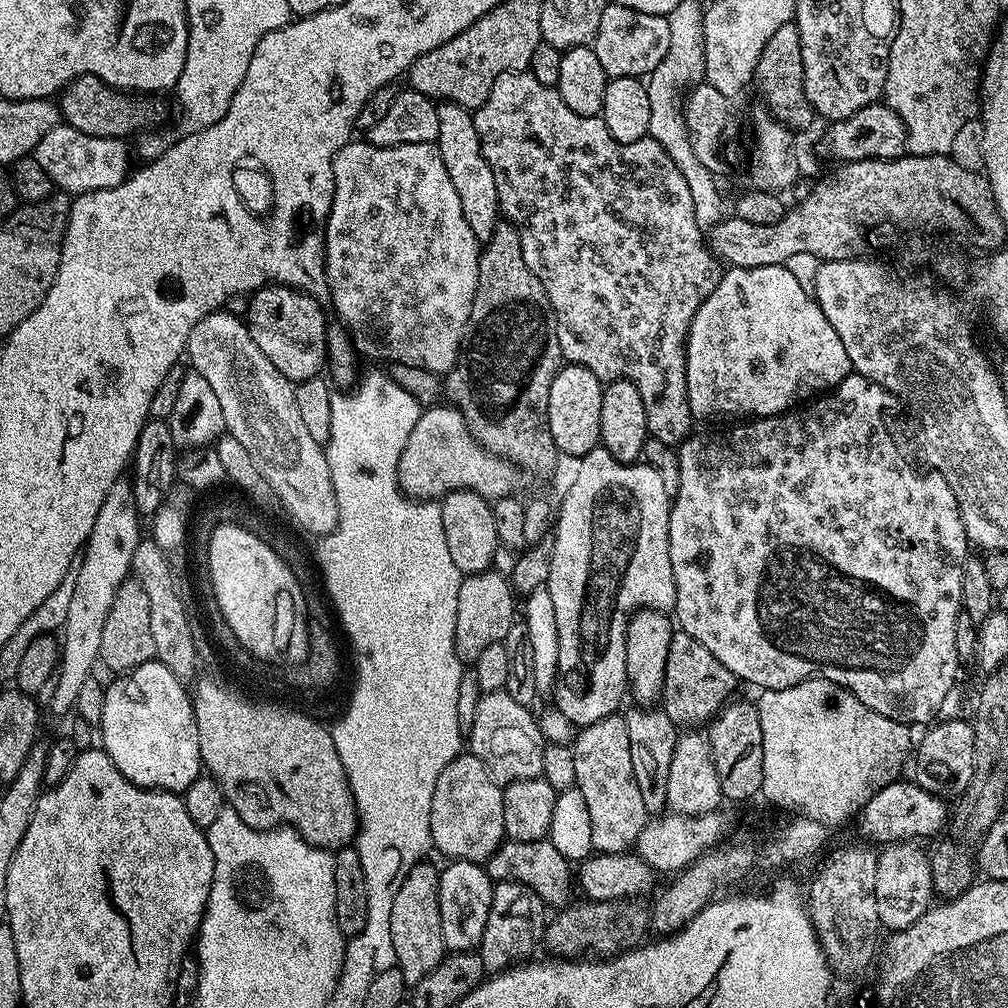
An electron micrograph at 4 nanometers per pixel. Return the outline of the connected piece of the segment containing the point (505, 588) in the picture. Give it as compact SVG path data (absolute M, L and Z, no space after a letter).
M496 571L479 572L461 579L456 611L456 652L461 661L476 661L486 646L503 642L512 624L517 623L518 600L512 591L509 577Z

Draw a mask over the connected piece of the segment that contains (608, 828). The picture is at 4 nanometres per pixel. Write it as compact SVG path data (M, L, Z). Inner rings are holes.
M623 715L607 716L593 724L585 724L570 745L574 754L574 787L581 792L590 812L591 837L596 852L626 852L635 845L650 819L642 802L642 790L634 782L634 766L630 762L630 738L626 735Z

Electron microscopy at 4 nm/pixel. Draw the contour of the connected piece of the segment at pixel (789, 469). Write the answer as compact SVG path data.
M850 374L841 384L837 384L827 394L821 395L803 406L793 407L778 416L762 416L749 419L747 422L737 423L740 425L737 428L730 429L725 436L708 437L692 434L689 435L687 440L678 445L681 474L679 475L678 492L670 500L672 505L670 510L670 570L674 570L674 586L676 587L674 620L679 631L690 634L690 638L702 642L702 646L706 646L706 650L710 650L710 654L714 654L714 658L718 658L718 662L722 662L722 666L726 666L726 670L730 670L730 674L734 674L737 681L749 680L750 683L757 684L757 689L767 690L769 688L789 688L795 684L800 684L803 680L817 676L842 686L847 692L852 692L854 698L858 698L858 702L870 706L870 710L874 710L874 714L882 714L882 718L890 718L898 721L899 724L909 726L924 723L924 725L927 725L937 719L936 711L947 702L948 695L951 694L952 687L956 684L956 675L959 674L960 668L962 668L962 661L958 658L958 649L954 647L954 626L958 626L958 614L962 611L960 606L960 599L962 598L962 564L969 559L970 552L968 552L968 548L970 549L970 541L966 530L962 526L960 507L954 498L954 490L950 490L946 478L942 478L942 474L931 470L921 471L907 455L904 457L900 453L899 446L892 441L892 436L888 433L883 418L880 417L880 408L876 405L882 403L883 400L886 400L886 393L882 386L878 386L865 376Z

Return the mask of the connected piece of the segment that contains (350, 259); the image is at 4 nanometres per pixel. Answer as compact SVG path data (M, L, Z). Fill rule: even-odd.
M350 142L342 150L338 150L338 154L332 160L334 190L328 218L324 222L324 273L328 279L330 301L332 300L337 314L340 315L339 323L352 338L352 347L361 357L369 356L372 360L388 360L389 365L420 366L422 370L447 374L456 365L456 360L460 356L460 345L466 335L470 310L478 286L481 241L474 238L474 230L470 230L470 225L466 222L466 214L462 214L462 201L458 199L458 193L450 183L450 174L446 174L442 154L435 143L403 144L402 146L356 143Z

